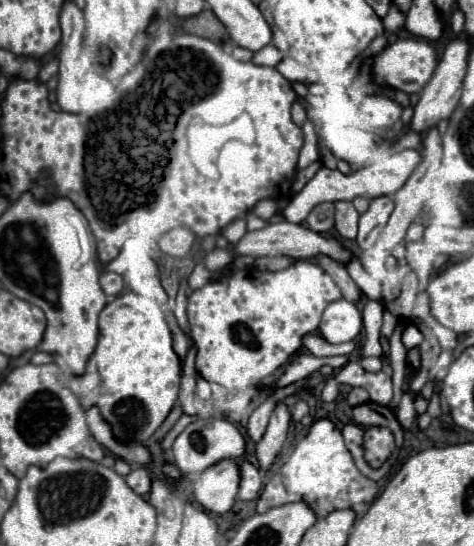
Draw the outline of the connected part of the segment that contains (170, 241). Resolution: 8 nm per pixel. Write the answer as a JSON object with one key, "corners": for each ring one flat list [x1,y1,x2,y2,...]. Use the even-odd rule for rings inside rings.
{"corners":[[179,227,179,229,171,229,169,233,165,233,161,237,161,251,165,251,167,255,173,255,173,257,187,257,191,247,193,247,193,241,195,241,195,233,191,233,189,229,185,227]]}

